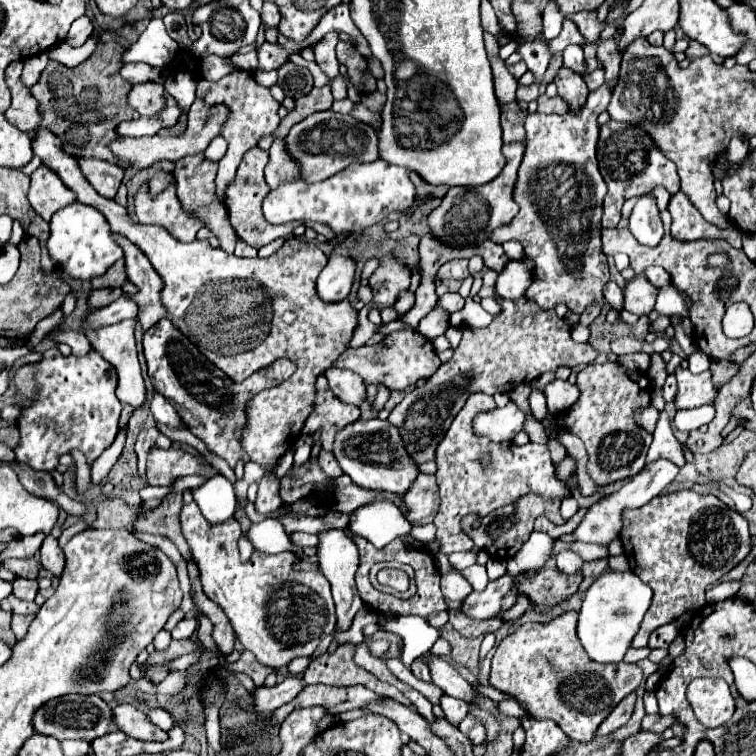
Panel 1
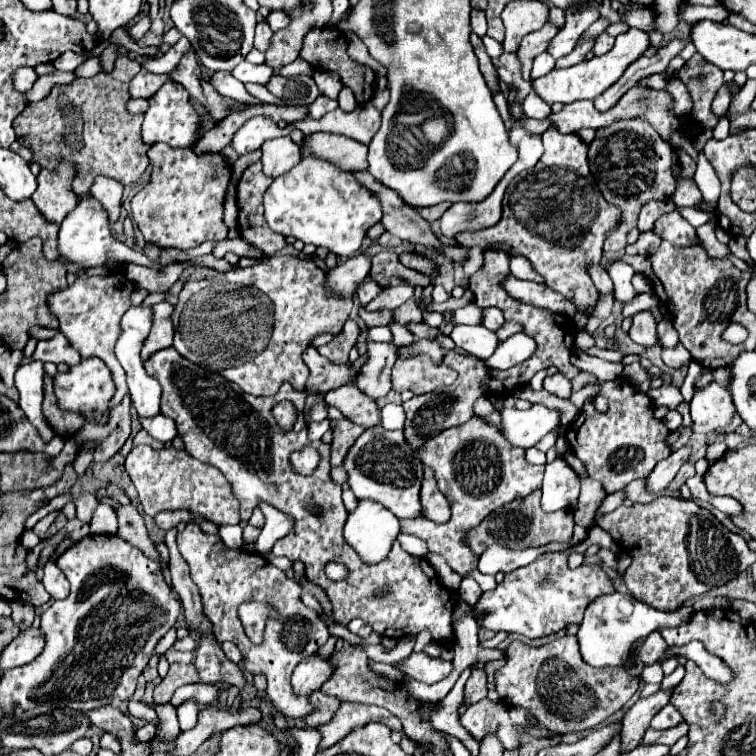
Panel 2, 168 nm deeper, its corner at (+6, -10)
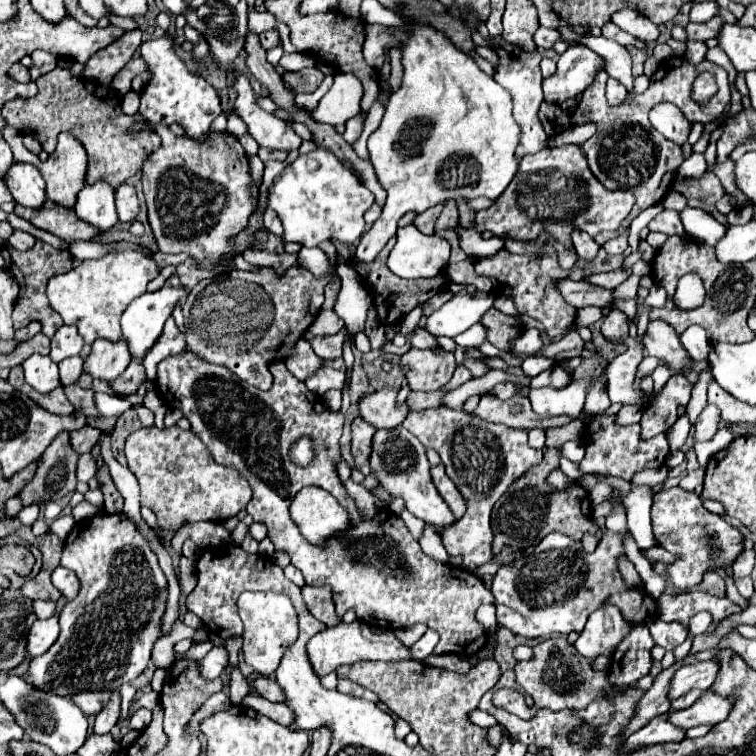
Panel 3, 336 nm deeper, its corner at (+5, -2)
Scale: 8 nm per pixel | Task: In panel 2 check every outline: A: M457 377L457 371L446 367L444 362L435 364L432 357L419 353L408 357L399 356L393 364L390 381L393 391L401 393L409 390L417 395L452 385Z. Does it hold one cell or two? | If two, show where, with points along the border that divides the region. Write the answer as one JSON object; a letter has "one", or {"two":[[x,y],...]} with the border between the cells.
{"A":"one"}

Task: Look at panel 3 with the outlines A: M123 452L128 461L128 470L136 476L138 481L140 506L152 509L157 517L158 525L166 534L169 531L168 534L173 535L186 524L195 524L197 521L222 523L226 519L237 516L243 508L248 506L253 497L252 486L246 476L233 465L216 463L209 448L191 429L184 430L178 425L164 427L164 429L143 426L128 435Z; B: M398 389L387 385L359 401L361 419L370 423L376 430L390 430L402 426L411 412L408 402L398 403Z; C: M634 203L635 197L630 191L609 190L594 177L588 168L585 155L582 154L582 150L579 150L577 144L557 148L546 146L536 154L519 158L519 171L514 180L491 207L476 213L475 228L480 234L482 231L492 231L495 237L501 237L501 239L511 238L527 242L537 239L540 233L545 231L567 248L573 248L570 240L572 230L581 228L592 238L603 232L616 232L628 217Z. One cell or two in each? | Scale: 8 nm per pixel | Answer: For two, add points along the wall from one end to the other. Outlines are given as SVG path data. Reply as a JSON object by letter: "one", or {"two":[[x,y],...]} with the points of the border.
{"A":"one","B":"one","C":"one"}

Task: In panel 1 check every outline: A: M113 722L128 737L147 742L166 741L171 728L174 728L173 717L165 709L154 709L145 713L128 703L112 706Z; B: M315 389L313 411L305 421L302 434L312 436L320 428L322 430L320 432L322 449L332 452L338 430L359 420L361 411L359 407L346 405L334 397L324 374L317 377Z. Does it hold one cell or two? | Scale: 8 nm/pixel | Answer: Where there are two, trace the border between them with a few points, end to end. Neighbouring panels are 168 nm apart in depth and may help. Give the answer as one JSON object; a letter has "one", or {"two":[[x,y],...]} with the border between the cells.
{"A":{"two":[[148,713],[148,718],[168,733]]},"B":"one"}

